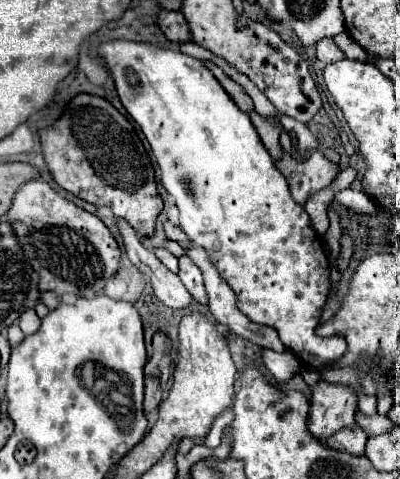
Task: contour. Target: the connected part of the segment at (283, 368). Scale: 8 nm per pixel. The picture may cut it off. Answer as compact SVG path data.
M263 349L261 359L263 359L263 365L275 375L275 379L277 379L279 385L287 383L301 369L299 359L291 351L277 353L273 349Z

